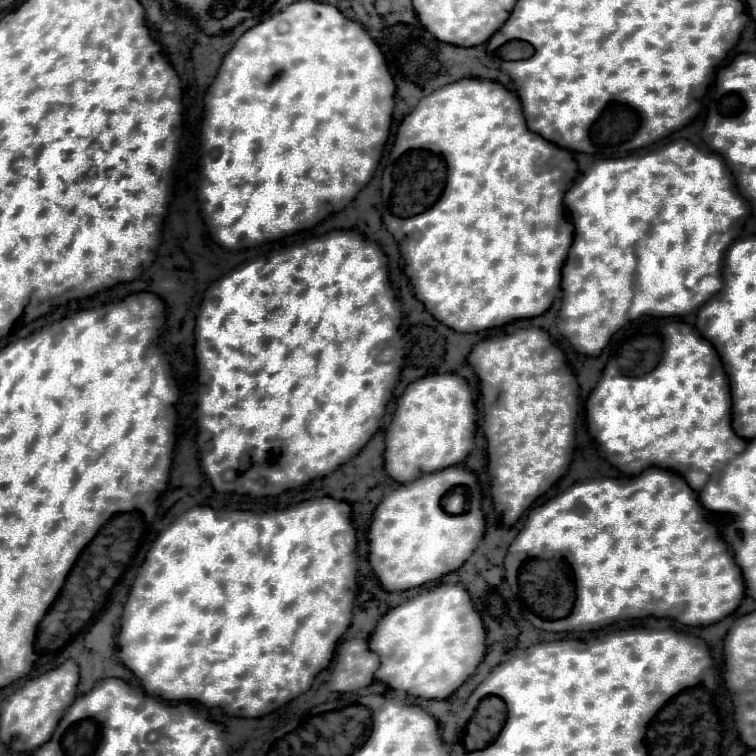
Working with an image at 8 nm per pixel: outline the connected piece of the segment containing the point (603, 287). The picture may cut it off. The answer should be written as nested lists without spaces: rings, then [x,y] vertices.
[[[687,140],[669,142],[659,150],[629,152],[629,154],[615,158],[615,160],[611,160],[611,158],[609,160],[597,160],[591,166],[589,172],[565,196],[565,208],[575,218],[575,240],[573,240],[573,246],[569,250],[567,266],[563,266],[561,288],[563,288],[565,294],[561,298],[561,310],[559,310],[557,326],[559,326],[559,332],[571,342],[571,346],[575,350],[579,350],[583,354],[589,354],[589,356],[599,356],[601,350],[607,346],[609,338],[619,328],[623,328],[627,322],[631,322],[635,318],[641,318],[641,316],[647,316],[647,314],[649,316],[659,316],[659,318],[663,318],[663,316],[685,316],[685,314],[693,312],[695,308],[703,306],[709,298],[713,298],[721,290],[721,270],[723,270],[725,252],[727,252],[729,244],[733,242],[733,224],[739,218],[744,218],[748,214],[749,207],[747,200],[743,200],[743,196],[737,192],[735,180],[733,180],[733,176],[727,168],[725,160],[721,158],[721,154],[713,152],[713,150],[701,150]]]

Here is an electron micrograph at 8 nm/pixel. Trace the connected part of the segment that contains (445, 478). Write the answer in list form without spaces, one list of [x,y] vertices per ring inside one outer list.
[[[451,466],[435,474],[425,474],[409,484],[399,484],[381,500],[369,528],[369,564],[385,590],[409,590],[459,570],[483,542],[485,514],[481,500],[475,500],[463,514],[447,514],[441,506],[449,488],[469,482],[471,474],[465,466]]]

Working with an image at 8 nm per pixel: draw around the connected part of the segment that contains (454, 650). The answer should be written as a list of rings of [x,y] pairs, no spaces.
[[[441,584],[429,588],[405,604],[389,610],[381,622],[377,624],[371,636],[371,650],[375,650],[381,658],[381,668],[375,678],[389,684],[399,692],[407,692],[419,698],[447,698],[451,696],[469,676],[473,676],[475,668],[481,664],[485,656],[485,626],[479,612],[471,604],[469,590],[463,584]]]

